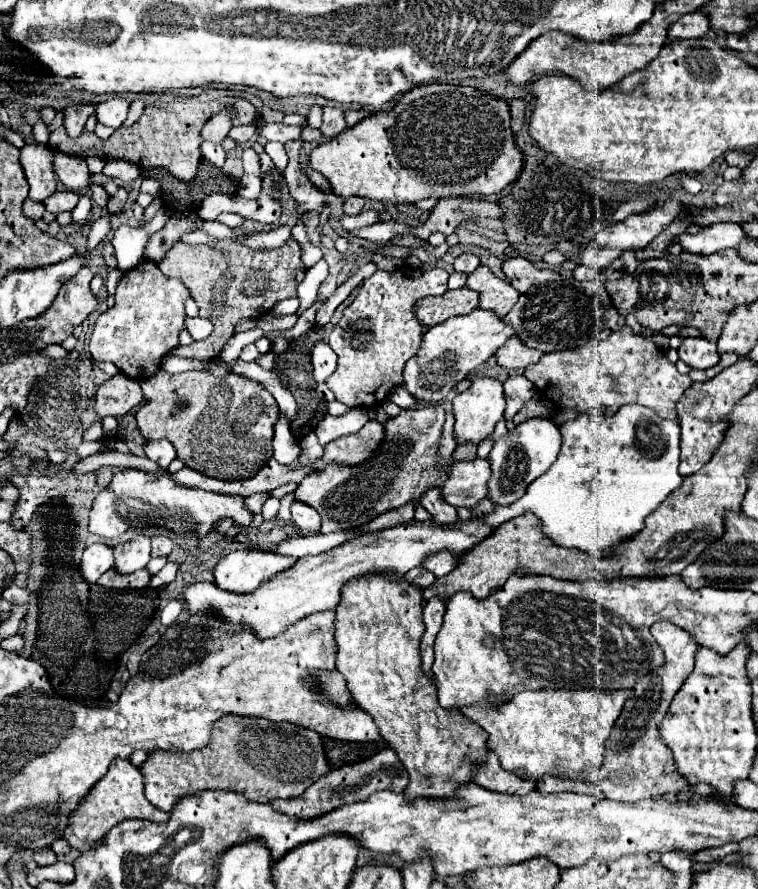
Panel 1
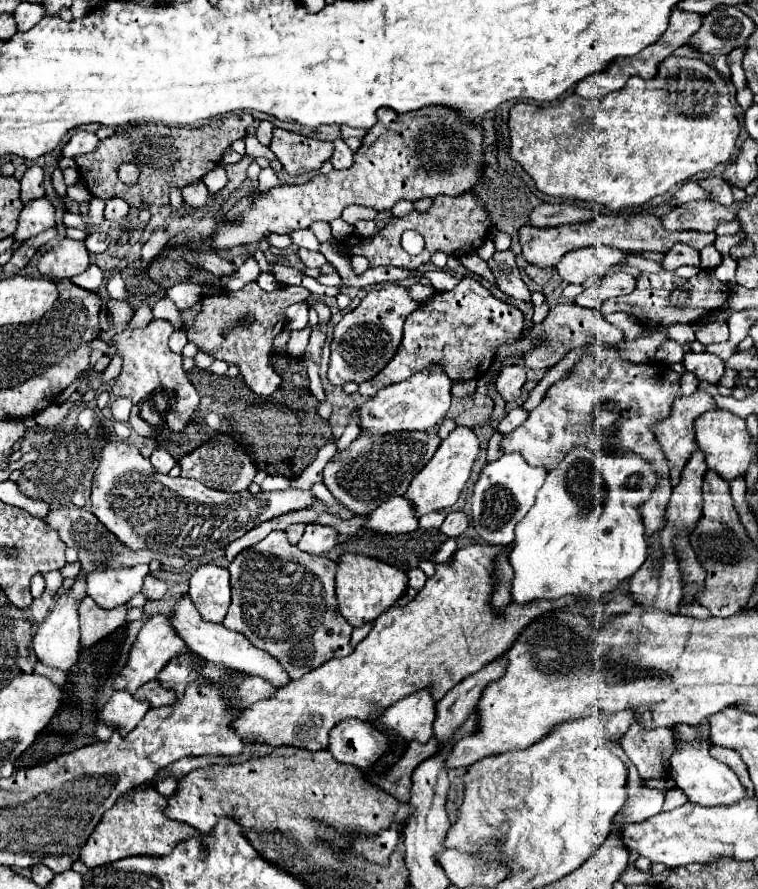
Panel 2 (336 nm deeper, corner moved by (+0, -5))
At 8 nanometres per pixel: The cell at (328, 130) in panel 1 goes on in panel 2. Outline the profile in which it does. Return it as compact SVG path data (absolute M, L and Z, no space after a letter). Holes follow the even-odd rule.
M334 139L334 155L330 157L334 169L348 169L354 161L352 161L352 149L344 143L344 139Z

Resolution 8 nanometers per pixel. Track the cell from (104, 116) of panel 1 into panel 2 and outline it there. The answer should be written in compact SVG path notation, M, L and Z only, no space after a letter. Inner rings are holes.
M76 131L70 141L64 145L62 155L64 157L76 157L82 153L90 153L92 149L96 149L100 143L98 135L94 131Z

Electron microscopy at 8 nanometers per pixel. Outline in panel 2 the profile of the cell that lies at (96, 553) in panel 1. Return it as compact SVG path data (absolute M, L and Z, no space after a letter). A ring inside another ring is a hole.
M80 571L76 577L74 577L74 583L72 587L66 591L66 593L60 593L56 595L54 599L54 607L50 611L50 615L44 619L44 623L38 627L36 631L36 637L34 637L34 651L36 651L36 657L50 665L50 667L56 667L56 669L70 669L76 659L78 659L78 649L80 649L80 629L78 629L78 607L80 607L80 601L86 597L86 573Z

